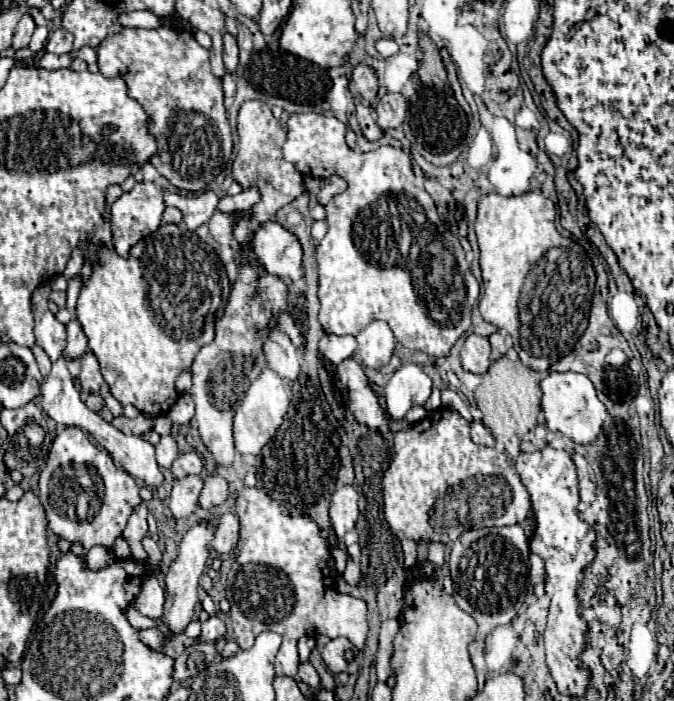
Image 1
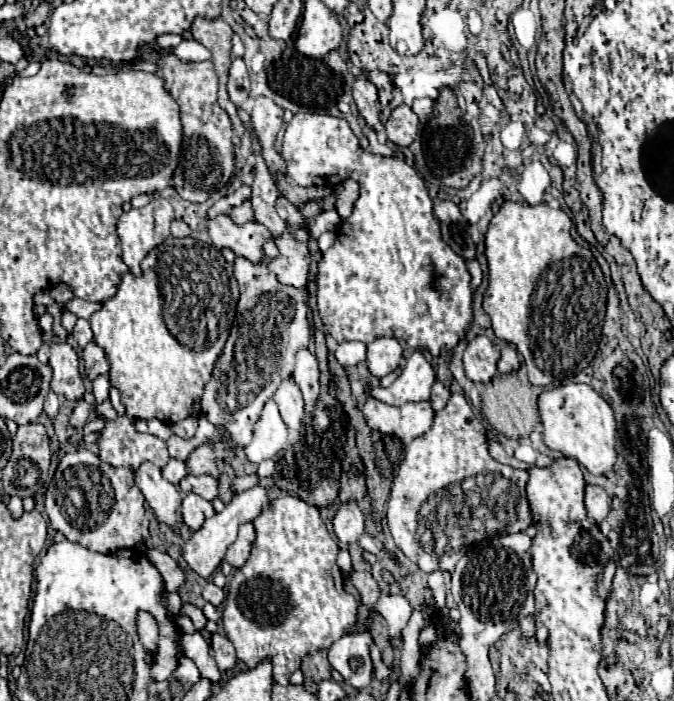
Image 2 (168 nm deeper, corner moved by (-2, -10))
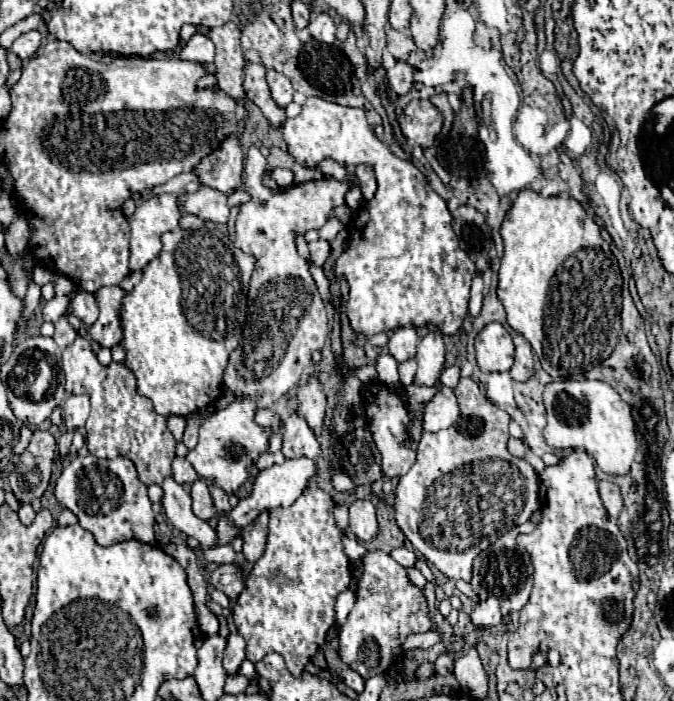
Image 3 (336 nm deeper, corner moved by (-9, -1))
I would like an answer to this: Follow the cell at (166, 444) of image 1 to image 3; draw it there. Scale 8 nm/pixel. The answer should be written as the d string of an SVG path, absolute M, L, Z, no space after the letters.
M175 458L173 460L173 478L179 482L179 484L193 484L199 476L197 472L193 470L191 462L187 458Z

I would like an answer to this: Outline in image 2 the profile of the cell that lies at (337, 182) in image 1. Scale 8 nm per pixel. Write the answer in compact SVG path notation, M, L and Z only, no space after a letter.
M346 179L342 181L338 187L336 187L336 211L342 219L350 217L352 209L354 209L354 203L358 199L358 183L354 179Z

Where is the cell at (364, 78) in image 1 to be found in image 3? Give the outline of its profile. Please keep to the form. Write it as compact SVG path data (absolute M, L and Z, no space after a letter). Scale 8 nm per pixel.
M397 62L393 68L387 70L389 76L389 86L391 90L397 92L397 96L403 96L409 92L409 88L413 86L413 68L405 62Z

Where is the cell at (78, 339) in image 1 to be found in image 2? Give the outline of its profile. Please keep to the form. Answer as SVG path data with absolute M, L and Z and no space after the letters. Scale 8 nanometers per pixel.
M78 319L76 321L76 327L72 331L74 339L78 341L80 347L86 347L90 341L92 341L92 331L90 331L90 323L86 319Z

